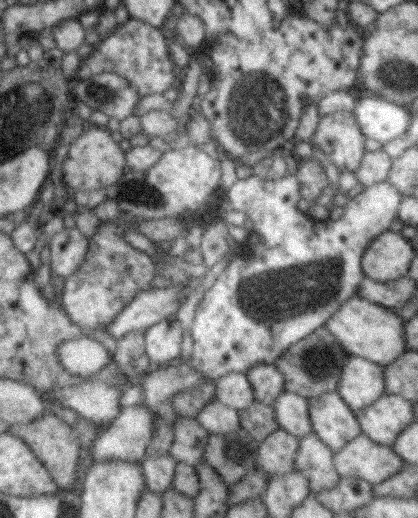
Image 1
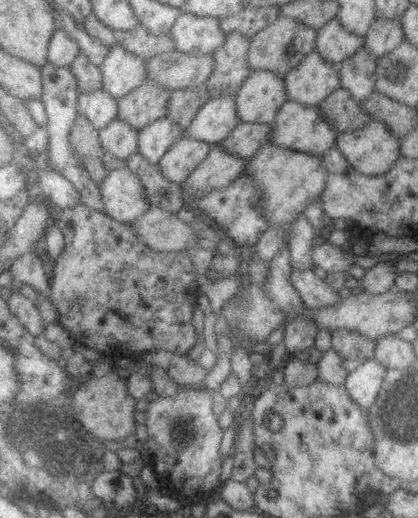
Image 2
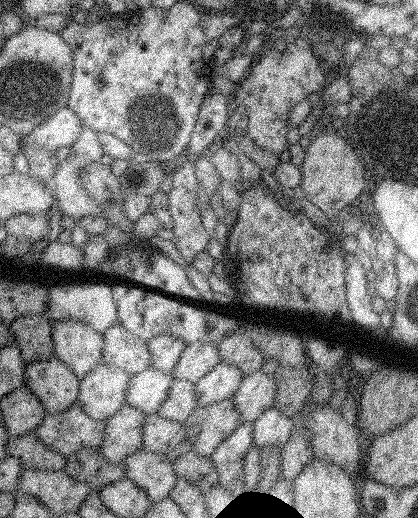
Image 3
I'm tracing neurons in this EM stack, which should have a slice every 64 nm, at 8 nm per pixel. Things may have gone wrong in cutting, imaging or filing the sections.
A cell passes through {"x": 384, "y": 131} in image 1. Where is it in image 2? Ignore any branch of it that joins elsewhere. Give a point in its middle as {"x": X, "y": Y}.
{"x": 361, "y": 385}

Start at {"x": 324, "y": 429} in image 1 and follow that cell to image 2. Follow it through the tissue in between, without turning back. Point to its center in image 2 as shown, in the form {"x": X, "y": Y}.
{"x": 257, "y": 98}

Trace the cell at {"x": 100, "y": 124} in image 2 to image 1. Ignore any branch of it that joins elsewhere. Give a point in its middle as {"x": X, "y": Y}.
{"x": 158, "y": 471}

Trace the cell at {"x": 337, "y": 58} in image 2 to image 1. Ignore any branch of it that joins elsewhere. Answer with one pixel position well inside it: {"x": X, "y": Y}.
{"x": 416, "y": 445}

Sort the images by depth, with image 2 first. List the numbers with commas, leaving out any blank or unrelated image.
2, 3, 1

